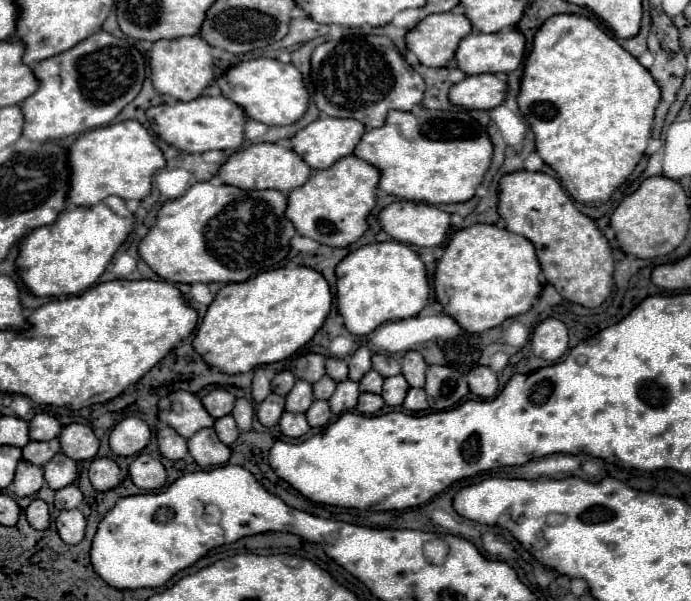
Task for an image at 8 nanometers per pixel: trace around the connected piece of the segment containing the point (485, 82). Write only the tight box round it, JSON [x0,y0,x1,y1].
[449,74,507,110]

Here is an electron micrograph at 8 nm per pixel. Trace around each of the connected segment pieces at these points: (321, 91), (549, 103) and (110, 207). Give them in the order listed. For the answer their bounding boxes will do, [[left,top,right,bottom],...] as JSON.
[[311,36,425,130],[517,14,659,204],[15,196,133,298]]

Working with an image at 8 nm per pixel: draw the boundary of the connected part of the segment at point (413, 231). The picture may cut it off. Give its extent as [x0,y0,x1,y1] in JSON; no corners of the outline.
[377,202,449,246]

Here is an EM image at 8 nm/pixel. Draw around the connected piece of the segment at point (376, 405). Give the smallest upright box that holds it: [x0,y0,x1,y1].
[357,392,383,414]

